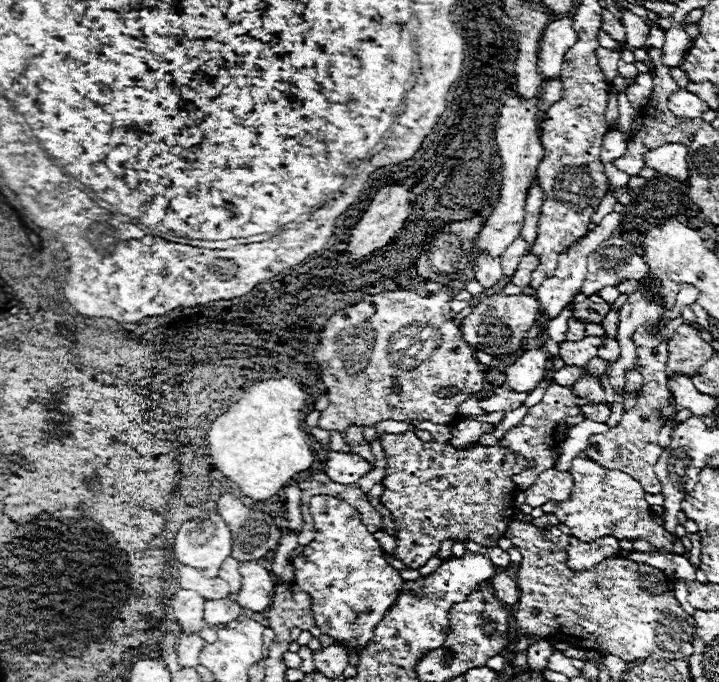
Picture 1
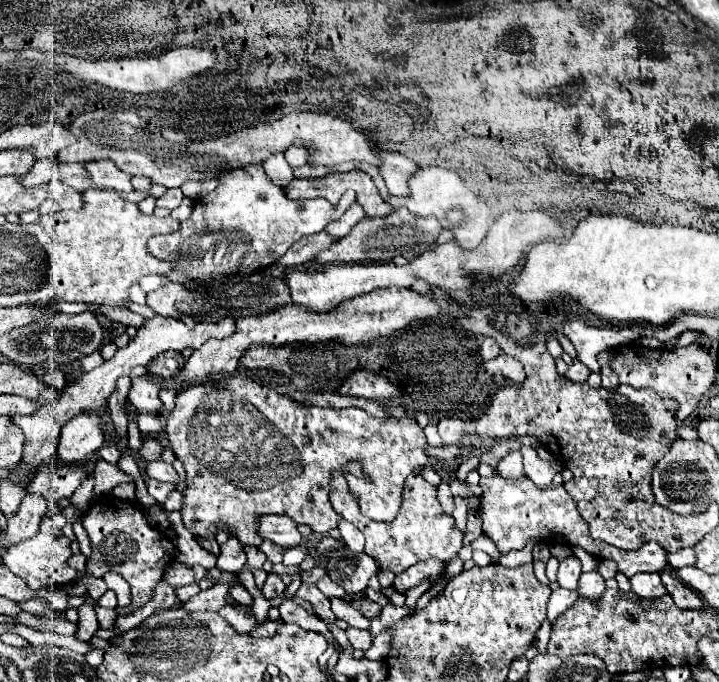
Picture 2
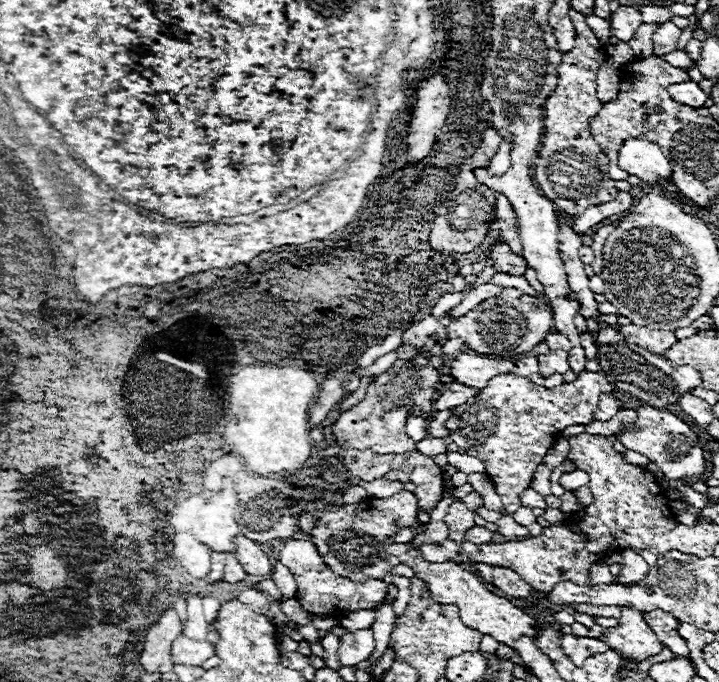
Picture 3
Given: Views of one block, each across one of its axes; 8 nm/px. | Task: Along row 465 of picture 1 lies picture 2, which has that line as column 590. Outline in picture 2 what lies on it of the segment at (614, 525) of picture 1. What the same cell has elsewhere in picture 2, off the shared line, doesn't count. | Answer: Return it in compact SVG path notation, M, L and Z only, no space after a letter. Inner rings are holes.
M586 572L580 576L580 596L596 598L604 592L604 578L598 572Z

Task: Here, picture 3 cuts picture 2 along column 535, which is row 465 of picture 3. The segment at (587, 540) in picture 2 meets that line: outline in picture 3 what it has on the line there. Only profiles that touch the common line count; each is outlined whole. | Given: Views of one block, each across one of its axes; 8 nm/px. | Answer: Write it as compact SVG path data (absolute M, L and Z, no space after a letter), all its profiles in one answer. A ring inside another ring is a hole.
M582 372L574 382L550 389L532 384L526 376L498 374L478 396L456 406L444 426L460 450L484 462L488 478L502 496L504 512L514 514L520 508L520 494L530 488L532 474L544 462L554 438L572 424L592 424L600 394L612 392L614 388L602 372Z

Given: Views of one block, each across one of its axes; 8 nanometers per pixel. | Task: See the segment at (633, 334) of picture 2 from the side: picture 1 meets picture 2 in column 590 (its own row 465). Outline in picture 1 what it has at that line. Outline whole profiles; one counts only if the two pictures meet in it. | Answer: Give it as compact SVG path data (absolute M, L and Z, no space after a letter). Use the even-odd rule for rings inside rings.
M328 452L326 454L326 474L338 484L356 484L362 476L366 476L372 466L352 452Z

